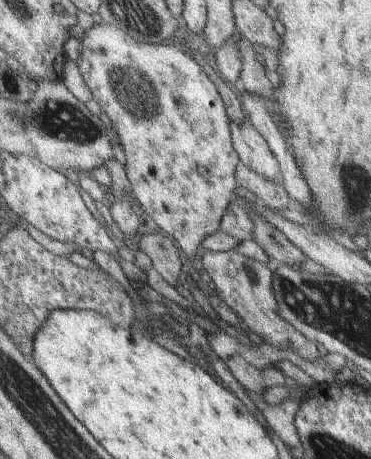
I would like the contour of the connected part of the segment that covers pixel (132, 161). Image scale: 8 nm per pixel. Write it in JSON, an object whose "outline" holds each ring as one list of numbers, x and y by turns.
{"outline":[[104,21,95,23,89,29,84,30,83,37,80,40,81,59,77,62,80,72,85,78,87,87,93,94,93,99,99,104,101,110,106,112,115,132,118,134,118,140,124,148,127,173,143,212,147,215,149,221,151,221,150,223,154,227,161,228,161,230,171,236,185,255,192,261,202,241,207,236,220,230,223,216,234,200,237,199,236,188,238,188,239,184,237,181,237,168,242,163,233,143,230,121,228,120,228,114,226,114,226,106,224,106,224,100,222,100,216,84,208,78,208,73,202,70,202,67,186,52,184,47,175,41,168,43,142,42,130,36,122,28]]}

